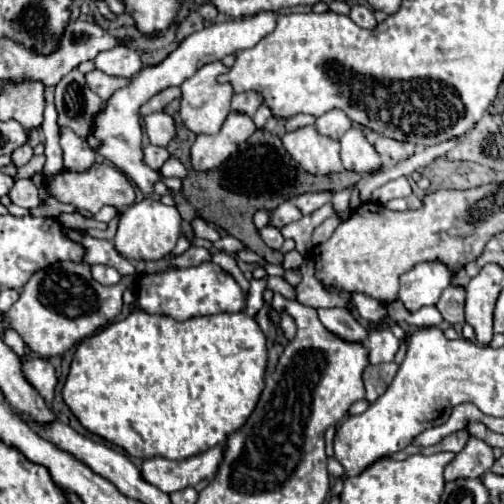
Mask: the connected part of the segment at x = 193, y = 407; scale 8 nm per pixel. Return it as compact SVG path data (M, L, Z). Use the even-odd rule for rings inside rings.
M133 311L127 319L115 321L79 343L63 385L63 401L89 433L123 447L131 457L187 459L225 443L229 433L243 427L265 387L265 367L265 335L243 311L187 321Z

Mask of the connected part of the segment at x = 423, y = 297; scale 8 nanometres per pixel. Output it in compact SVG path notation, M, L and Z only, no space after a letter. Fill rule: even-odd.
M419 263L403 275L399 301L409 313L415 313L425 305L435 305L449 285L451 275L443 263Z

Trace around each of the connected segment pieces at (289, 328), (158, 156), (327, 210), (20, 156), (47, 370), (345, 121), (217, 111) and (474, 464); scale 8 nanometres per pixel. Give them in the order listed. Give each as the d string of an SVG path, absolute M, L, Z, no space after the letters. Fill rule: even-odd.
M281 313L279 317L281 317L281 328L285 337L289 340L292 340L297 331L295 319L291 319L291 315L287 315L287 313Z
M147 145L145 149L143 149L143 153L145 153L145 163L149 165L149 167L153 167L153 169L161 169L163 167L163 163L169 159L169 151L165 149L165 147L155 147L155 145Z
M325 203L319 211L313 211L311 215L305 215L305 217L301 217L301 219L295 221L295 223L285 225L285 227L281 229L281 233L283 233L283 237L289 237L289 239L293 239L293 241L297 243L297 251L299 251L299 253L307 255L307 251L313 247L313 243L311 243L311 233L313 233L313 229L319 227L319 225L321 225L325 219L329 219L329 217L335 217L335 207L333 207L333 203Z
M23 145L23 147L19 147L19 149L15 149L13 151L13 155L11 155L11 159L13 159L13 165L17 165L17 167L21 167L21 165L25 165L25 163L29 163L29 159L33 157L33 147L31 145Z
M25 355L21 361L23 361L23 375L29 381L29 385L33 385L45 401L53 401L57 385L57 375L53 365L47 359L33 355Z
M339 109L327 111L327 113L323 113L321 117L315 119L315 129L317 129L321 135L327 135L327 137L333 137L333 139L343 137L351 127L353 127L353 123L351 123L349 117L347 117L343 111L339 111Z
M215 61L215 63L207 63L203 65L193 77L189 77L183 85L181 85L181 119L185 123L185 127L189 131L193 131L195 135L215 135L219 133L223 121L227 119L227 115L231 113L231 97L233 97L233 89L229 83L221 85L217 83L217 75L221 73L227 73L229 69L221 63L221 61Z
M469 437L465 449L459 451L457 457L447 465L445 481L483 477L485 471L491 469L493 461L495 461L493 449L485 441L477 437Z

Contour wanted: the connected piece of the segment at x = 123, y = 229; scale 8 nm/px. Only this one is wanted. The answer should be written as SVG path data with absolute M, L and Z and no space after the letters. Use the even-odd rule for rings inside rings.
M147 197L141 203L133 203L131 207L127 207L121 213L119 229L117 229L113 243L115 243L115 249L127 259L153 261L153 259L167 257L171 253L171 249L175 247L179 235L181 235L179 211L175 207L163 205L159 199Z

